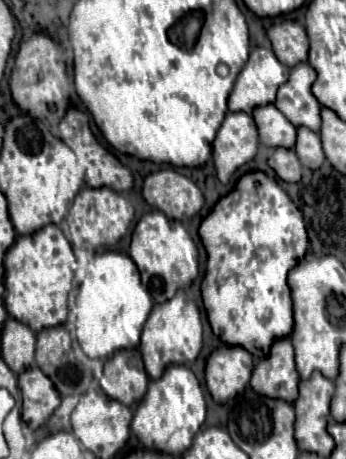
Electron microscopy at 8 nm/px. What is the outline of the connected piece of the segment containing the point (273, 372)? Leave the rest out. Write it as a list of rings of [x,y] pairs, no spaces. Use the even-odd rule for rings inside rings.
[[[280,337],[270,347],[270,355],[254,367],[250,385],[260,395],[292,403],[298,397],[298,383],[300,377],[294,365],[292,343],[290,339]]]

